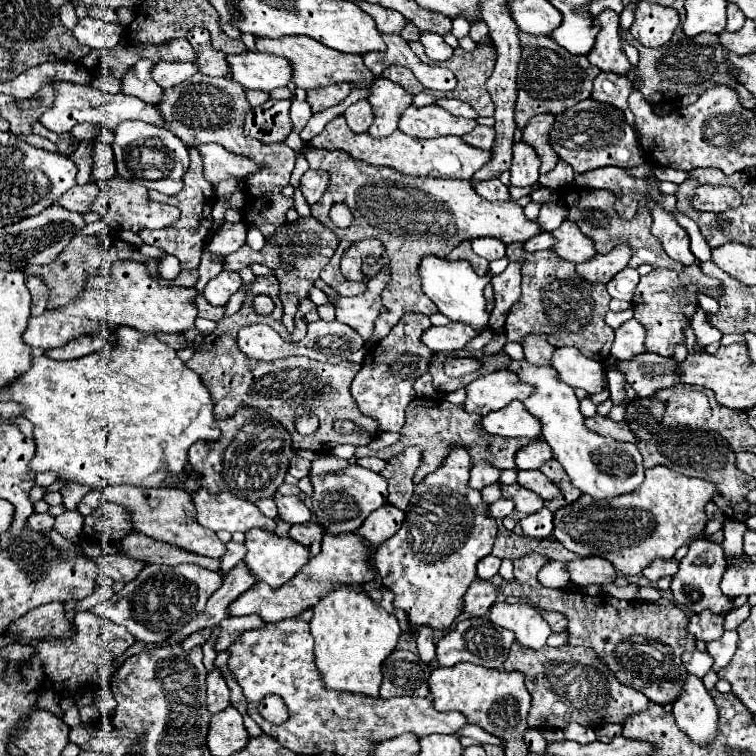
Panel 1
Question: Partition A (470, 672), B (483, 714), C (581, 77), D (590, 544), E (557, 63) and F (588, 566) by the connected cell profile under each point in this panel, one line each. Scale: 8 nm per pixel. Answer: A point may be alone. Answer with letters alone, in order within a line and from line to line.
A B
C E
D
F

